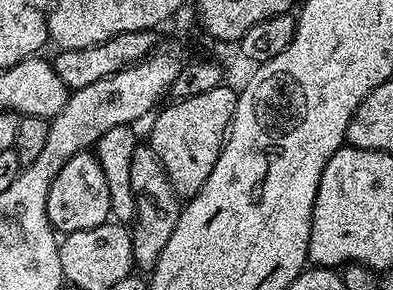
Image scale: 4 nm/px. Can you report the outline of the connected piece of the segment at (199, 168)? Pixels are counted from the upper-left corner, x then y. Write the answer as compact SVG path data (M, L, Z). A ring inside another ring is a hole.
M220 86L205 94L197 94L197 98L168 103L168 108L156 118L151 128L151 149L161 158L169 182L181 198L200 195L205 182L211 179L213 166L219 164L219 155L233 124L237 99L236 89L234 92L227 87Z

